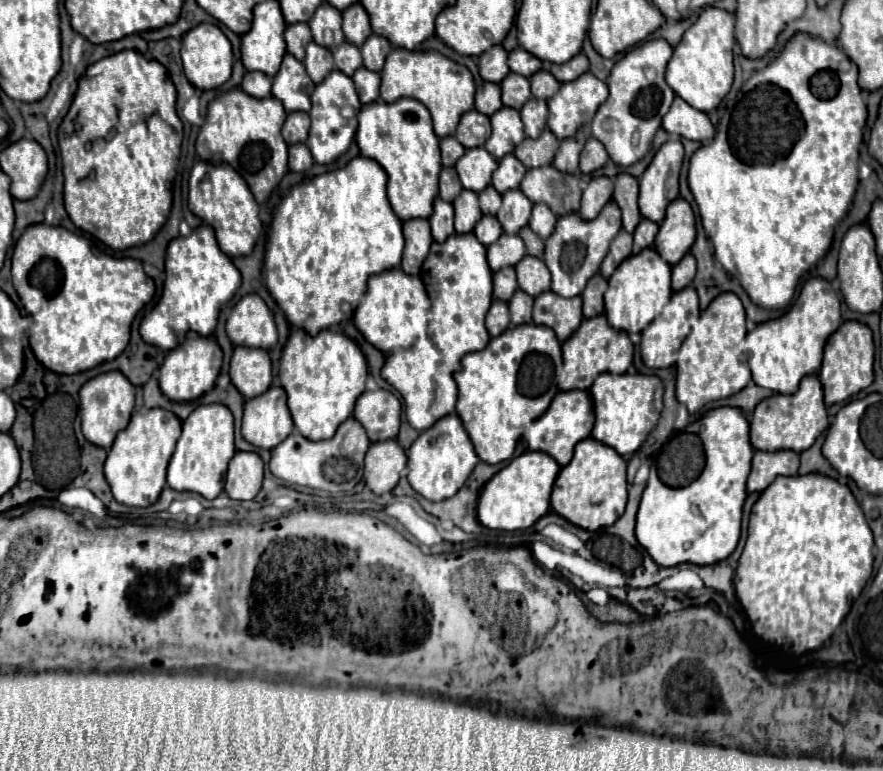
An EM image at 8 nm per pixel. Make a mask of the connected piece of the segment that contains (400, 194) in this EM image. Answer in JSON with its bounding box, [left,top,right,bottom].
[355,99,441,219]

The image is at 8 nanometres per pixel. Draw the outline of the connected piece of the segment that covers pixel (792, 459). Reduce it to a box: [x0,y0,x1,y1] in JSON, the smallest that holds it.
[747,449,799,491]

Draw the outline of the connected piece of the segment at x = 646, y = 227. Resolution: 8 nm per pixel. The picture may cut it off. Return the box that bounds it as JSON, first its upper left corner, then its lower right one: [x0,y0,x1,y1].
[633,219,659,253]

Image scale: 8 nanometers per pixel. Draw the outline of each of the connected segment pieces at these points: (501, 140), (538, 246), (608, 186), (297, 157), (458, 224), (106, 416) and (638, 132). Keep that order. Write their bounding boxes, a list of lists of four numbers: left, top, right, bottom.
[[485,107,525,159],[519,227,543,259],[579,177,613,219],[289,143,313,171],[453,189,481,233],[79,371,135,449],[591,39,675,167]]

